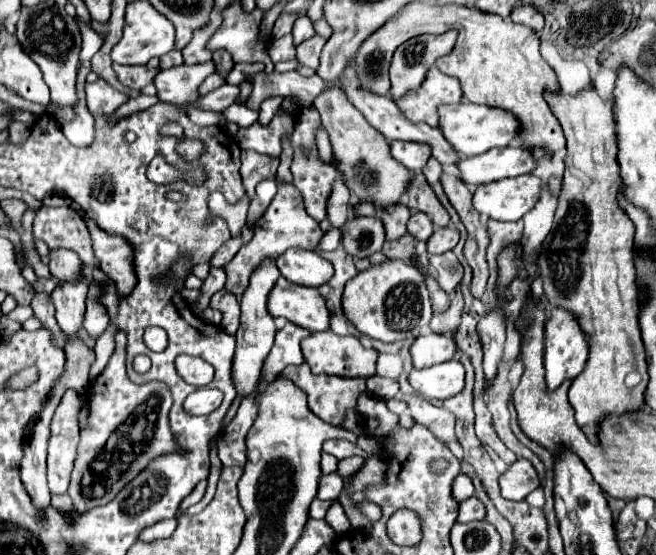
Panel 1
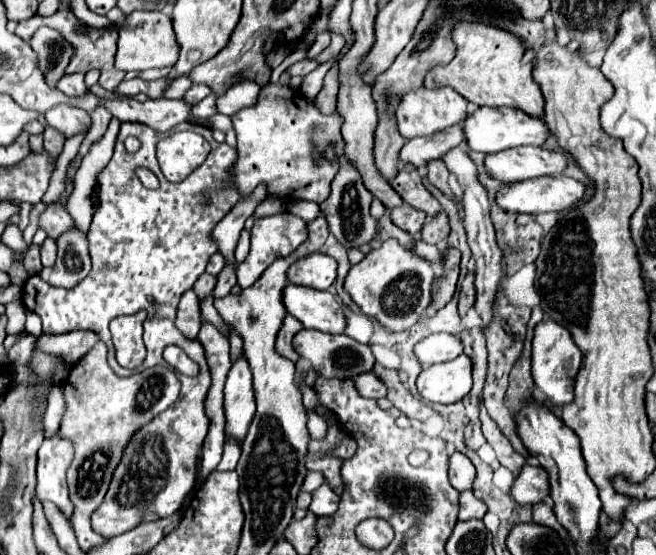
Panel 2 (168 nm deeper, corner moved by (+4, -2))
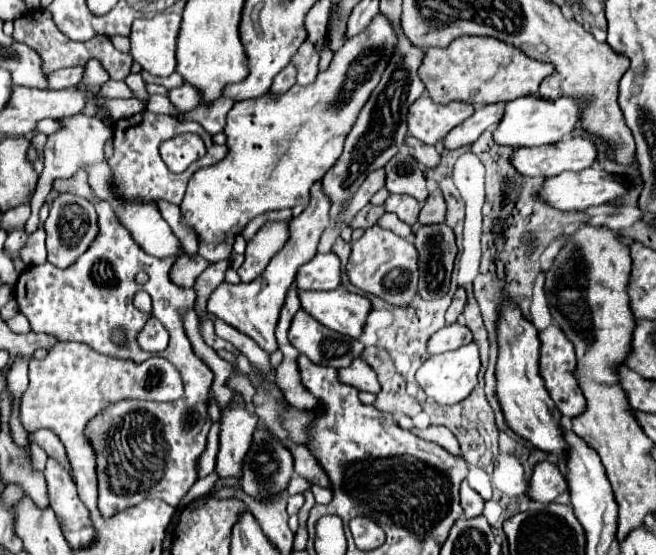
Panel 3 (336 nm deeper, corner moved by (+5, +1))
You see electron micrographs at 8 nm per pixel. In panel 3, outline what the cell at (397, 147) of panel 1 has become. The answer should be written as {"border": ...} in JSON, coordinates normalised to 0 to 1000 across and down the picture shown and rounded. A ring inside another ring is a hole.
{"border":[[[747,187],[747,191],[726,198],[716,213],[710,213],[710,220],[704,220],[698,231],[686,234],[680,249],[674,249],[671,267],[695,270],[695,267],[720,259],[741,231],[759,223],[765,205],[768,205],[768,187]]]}

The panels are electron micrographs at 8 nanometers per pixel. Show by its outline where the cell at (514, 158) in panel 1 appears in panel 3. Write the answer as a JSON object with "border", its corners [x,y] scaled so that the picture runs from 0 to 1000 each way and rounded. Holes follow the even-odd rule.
{"border":[[[869,249],[866,256],[848,256],[848,259],[820,263],[820,267],[787,267],[784,277],[777,281],[777,295],[796,317],[845,317],[863,306],[887,306],[902,299],[905,288],[909,288],[909,267],[893,249]]]}

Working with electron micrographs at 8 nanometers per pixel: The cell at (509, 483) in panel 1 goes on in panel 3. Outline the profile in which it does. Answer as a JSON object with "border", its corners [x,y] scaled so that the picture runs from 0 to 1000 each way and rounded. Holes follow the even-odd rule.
{"border":[[[829,829],[814,840],[802,894],[817,905],[835,908],[835,905],[845,905],[863,879],[866,872],[860,854],[838,829]]]}

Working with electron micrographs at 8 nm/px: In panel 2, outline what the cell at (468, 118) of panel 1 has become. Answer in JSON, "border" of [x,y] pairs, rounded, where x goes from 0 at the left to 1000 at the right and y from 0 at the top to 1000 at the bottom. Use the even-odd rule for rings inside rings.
{"border":[[[730,193],[721,207],[715,207],[706,218],[706,236],[715,254],[715,268],[733,272],[733,276],[761,276],[767,268],[782,268],[782,265],[794,265],[794,261],[825,265],[840,243],[828,211],[803,207],[800,200],[779,196],[779,193],[761,193],[761,196]]]}

